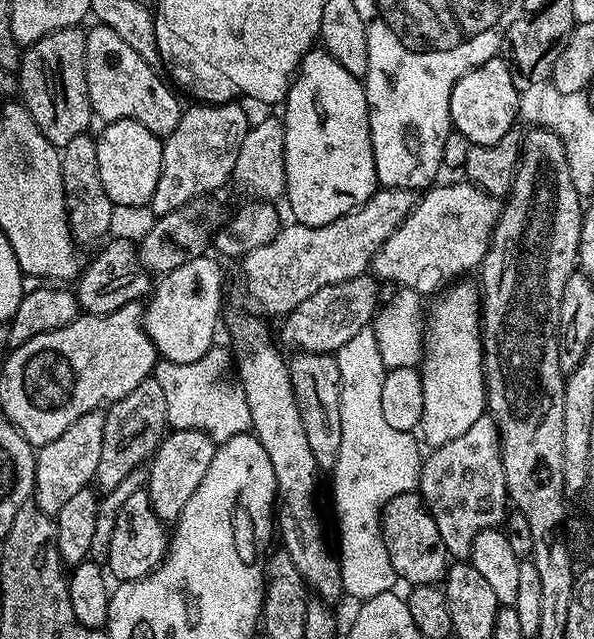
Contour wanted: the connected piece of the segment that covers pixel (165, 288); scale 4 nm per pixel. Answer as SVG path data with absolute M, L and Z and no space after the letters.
M205 255L165 272L143 312L143 327L159 356L174 364L194 364L215 346L224 275L215 256Z

